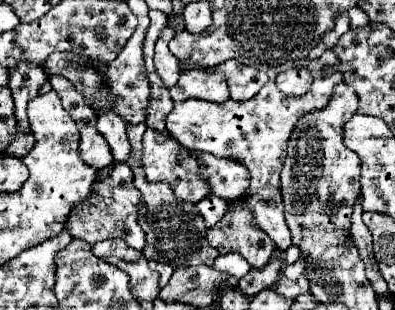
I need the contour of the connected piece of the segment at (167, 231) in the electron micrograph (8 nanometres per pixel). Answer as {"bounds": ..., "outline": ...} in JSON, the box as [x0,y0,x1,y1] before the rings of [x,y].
{"bounds":[126,124,218,268],"outline":[[[128,124],[128,140],[132,146],[130,160],[126,162],[134,170],[134,186],[142,192],[142,200],[138,206],[138,220],[142,230],[146,232],[146,248],[142,250],[148,260],[170,264],[172,268],[186,268],[186,266],[212,266],[218,258],[218,250],[210,246],[206,240],[206,224],[196,208],[196,204],[182,202],[174,196],[170,184],[164,182],[148,182],[142,172],[142,134],[146,132],[144,124]]]}

